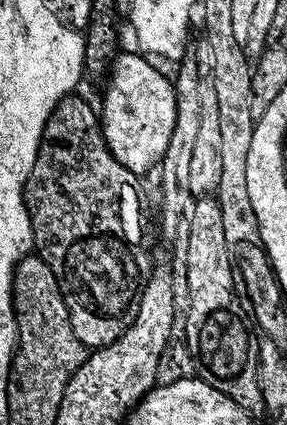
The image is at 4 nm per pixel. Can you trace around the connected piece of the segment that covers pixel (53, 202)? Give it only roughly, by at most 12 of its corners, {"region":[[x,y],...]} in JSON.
{"region":[[83,98],[53,106],[29,185],[36,256],[75,336],[147,297],[138,178]]}

